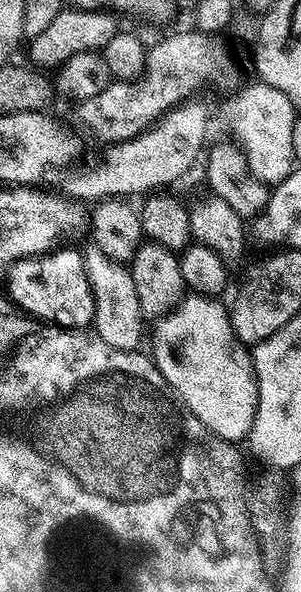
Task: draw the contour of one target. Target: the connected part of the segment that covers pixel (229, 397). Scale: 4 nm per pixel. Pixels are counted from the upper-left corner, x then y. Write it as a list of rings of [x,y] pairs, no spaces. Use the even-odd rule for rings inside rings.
[[[186,294],[172,311],[152,324],[152,366],[157,367],[165,379],[165,386],[177,396],[185,410],[190,411],[212,435],[230,441],[244,440],[248,436],[257,412],[257,378],[253,372],[250,352],[234,337],[229,320],[229,307],[212,295]]]

